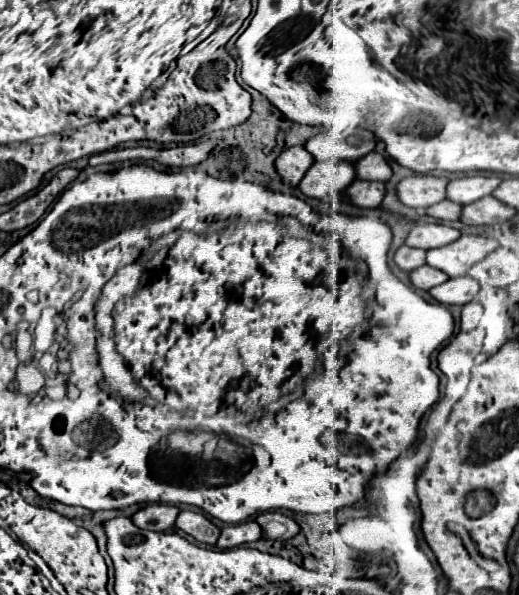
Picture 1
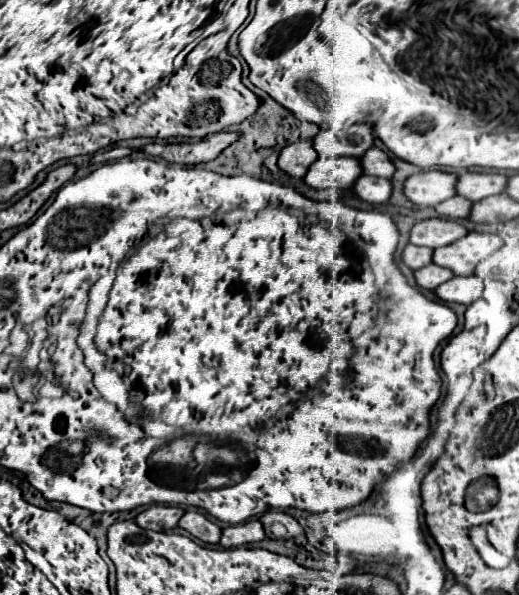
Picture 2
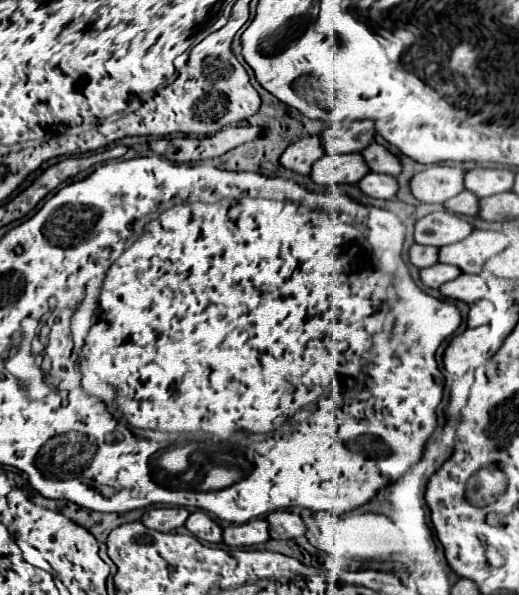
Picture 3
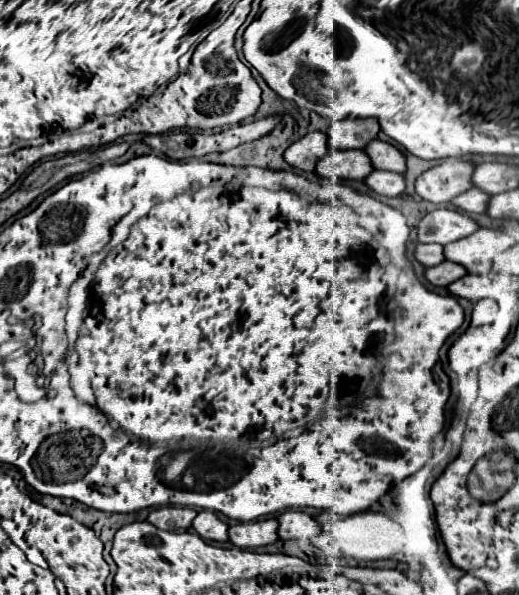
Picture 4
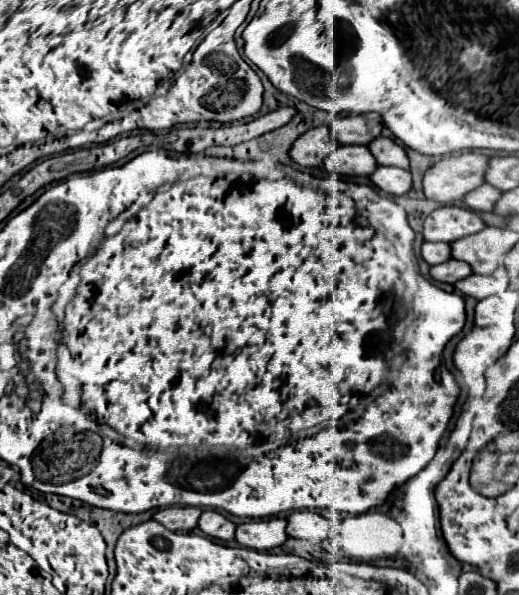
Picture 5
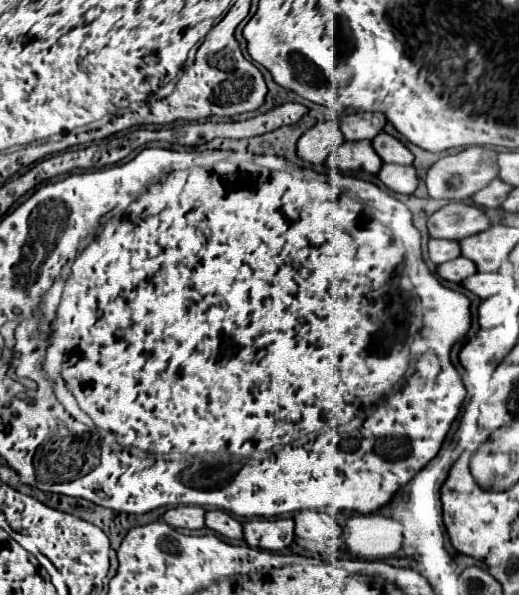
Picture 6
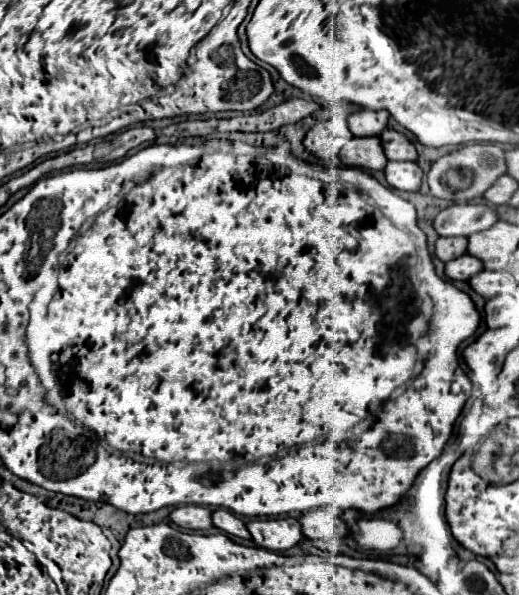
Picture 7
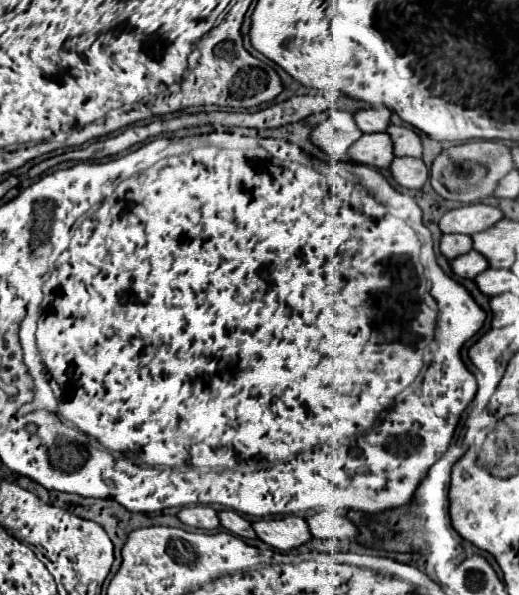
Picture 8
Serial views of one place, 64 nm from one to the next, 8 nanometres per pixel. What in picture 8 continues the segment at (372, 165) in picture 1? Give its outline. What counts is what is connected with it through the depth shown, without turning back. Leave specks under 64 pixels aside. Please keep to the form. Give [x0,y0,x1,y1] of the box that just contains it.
[386,126,422,158]

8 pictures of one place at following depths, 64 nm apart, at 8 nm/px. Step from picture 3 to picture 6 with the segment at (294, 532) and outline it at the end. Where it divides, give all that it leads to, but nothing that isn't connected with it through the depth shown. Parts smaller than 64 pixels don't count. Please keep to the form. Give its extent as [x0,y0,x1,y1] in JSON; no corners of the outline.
[294,510,340,542]

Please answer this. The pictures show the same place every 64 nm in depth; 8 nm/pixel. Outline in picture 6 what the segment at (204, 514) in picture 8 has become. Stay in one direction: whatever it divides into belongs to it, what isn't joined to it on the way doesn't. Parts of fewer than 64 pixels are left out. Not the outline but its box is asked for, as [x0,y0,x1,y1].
[162,506,204,530]

